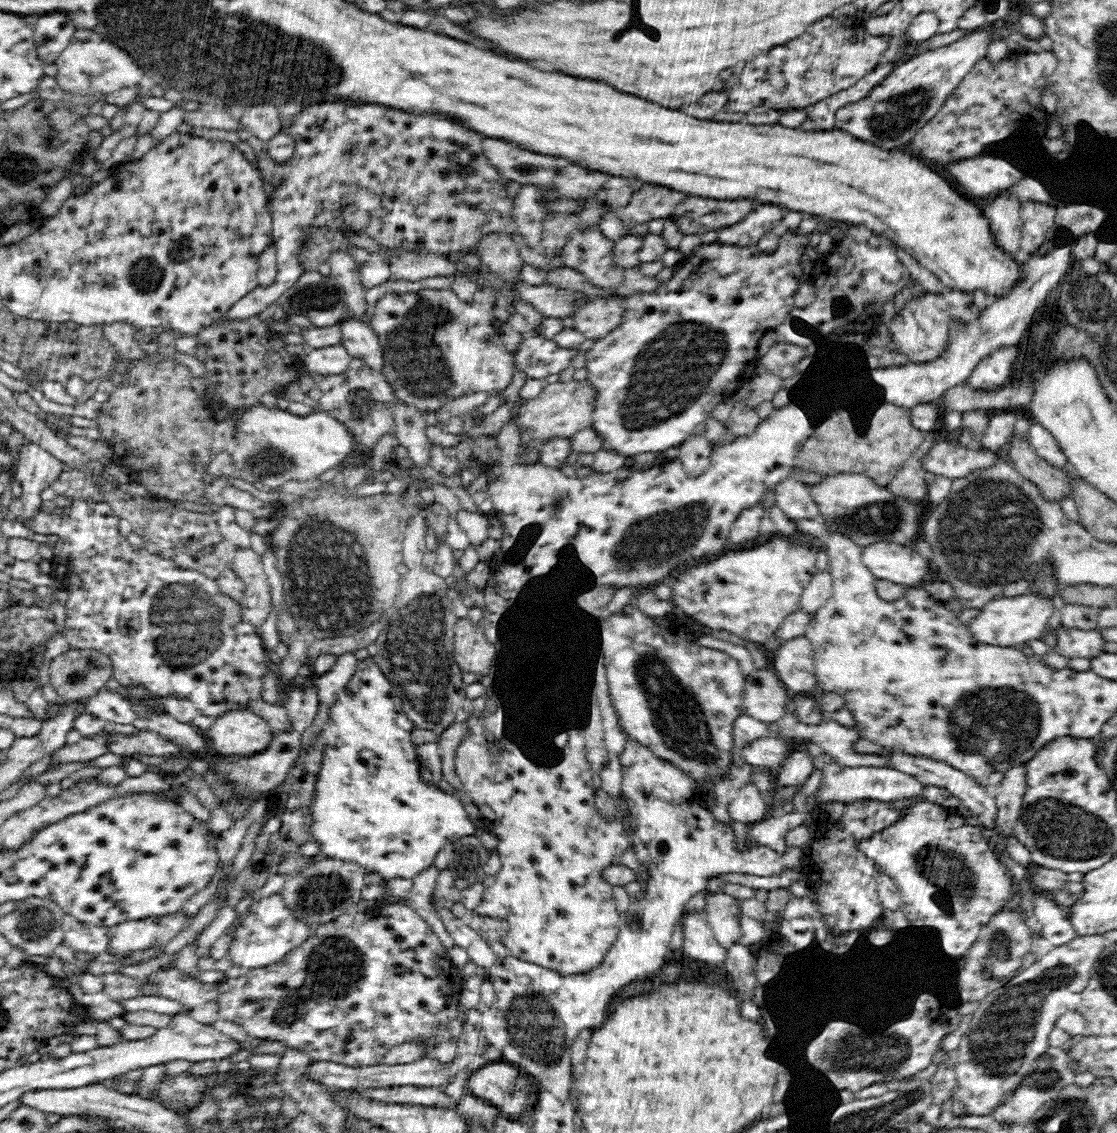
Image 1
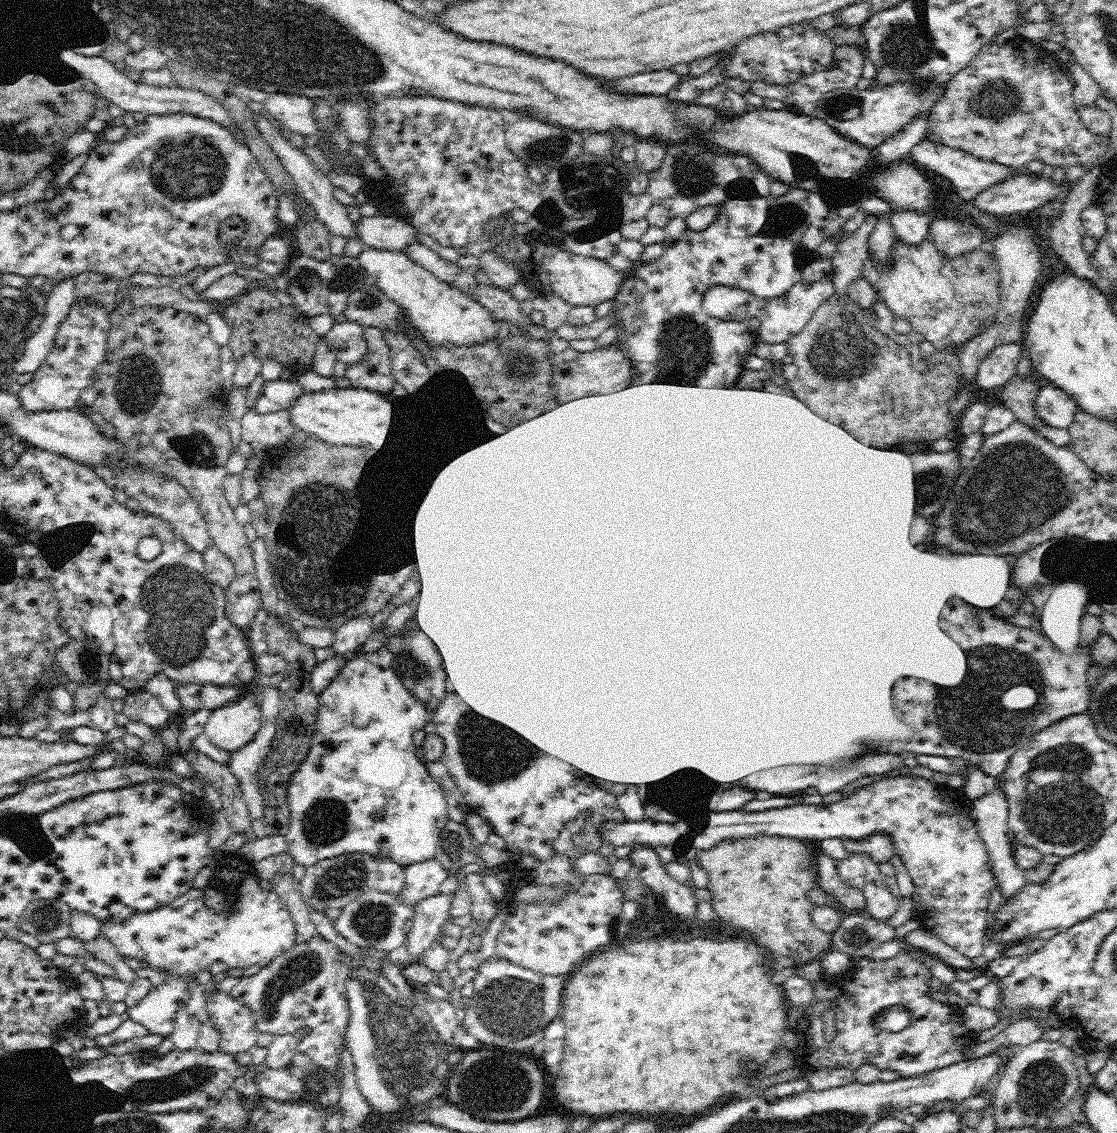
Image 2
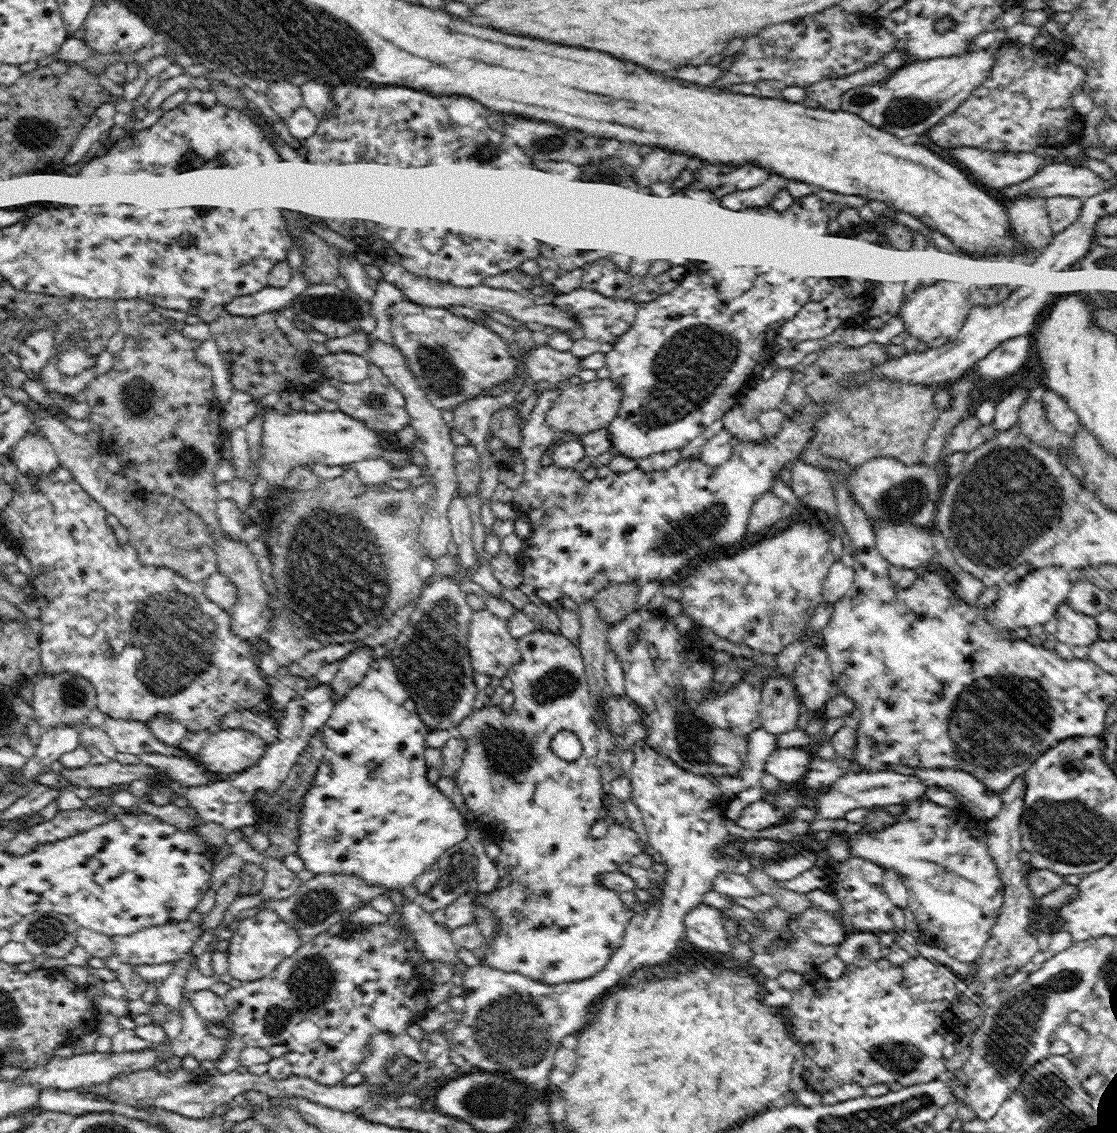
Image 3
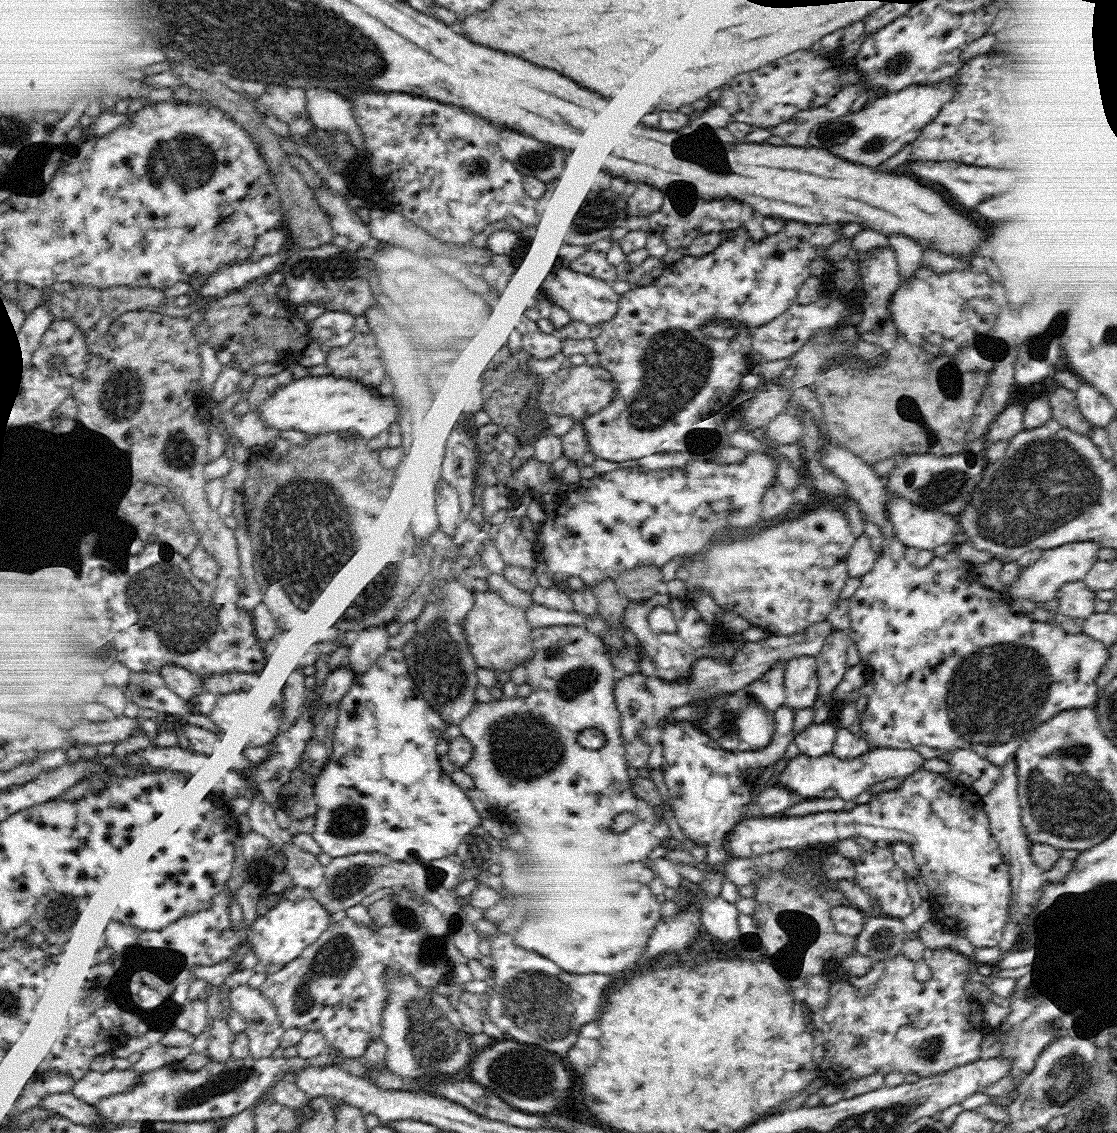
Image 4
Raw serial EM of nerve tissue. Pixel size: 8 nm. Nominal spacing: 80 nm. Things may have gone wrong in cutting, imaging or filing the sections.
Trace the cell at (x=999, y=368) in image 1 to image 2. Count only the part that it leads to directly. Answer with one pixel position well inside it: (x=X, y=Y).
(x=1001, y=366)

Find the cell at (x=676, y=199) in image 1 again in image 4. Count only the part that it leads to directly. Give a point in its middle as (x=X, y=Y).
(x=647, y=200)

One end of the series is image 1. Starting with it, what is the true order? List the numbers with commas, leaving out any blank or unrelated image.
1, 3, 4, 2

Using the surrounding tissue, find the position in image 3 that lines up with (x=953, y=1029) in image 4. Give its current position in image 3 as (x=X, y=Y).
(x=931, y=1040)

